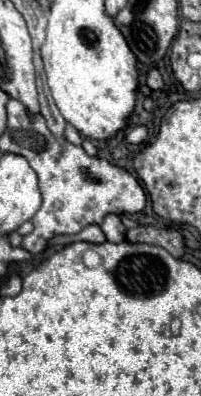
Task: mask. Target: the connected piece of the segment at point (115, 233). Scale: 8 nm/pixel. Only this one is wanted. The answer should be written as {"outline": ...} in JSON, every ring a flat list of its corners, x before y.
{"outline":[[107,214,101,222,101,230,109,242,121,242,125,238,125,226,117,214]]}

